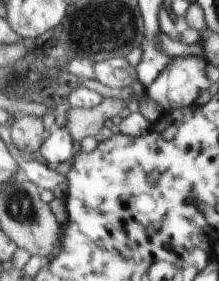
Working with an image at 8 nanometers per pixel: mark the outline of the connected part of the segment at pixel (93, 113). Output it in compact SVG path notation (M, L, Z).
M106 97L99 107L92 107L91 109L70 107L64 128L68 129L74 140L82 142L88 136L100 136L104 122L108 118L118 116L124 108L126 108L126 102L113 97Z

